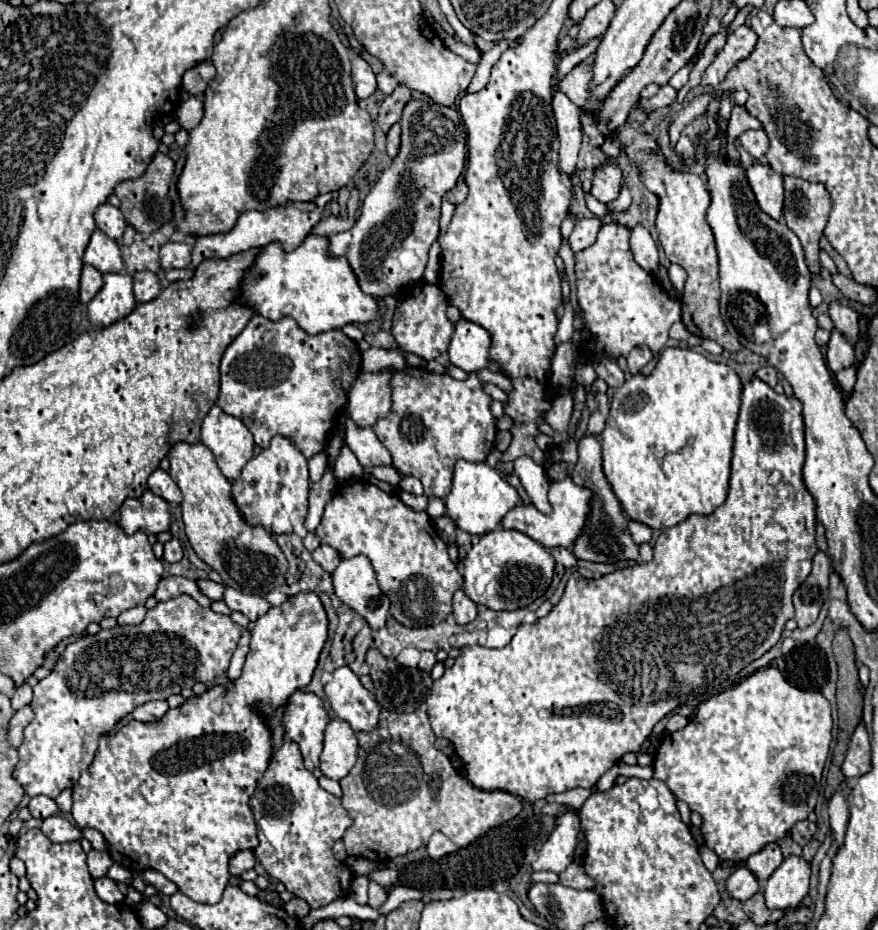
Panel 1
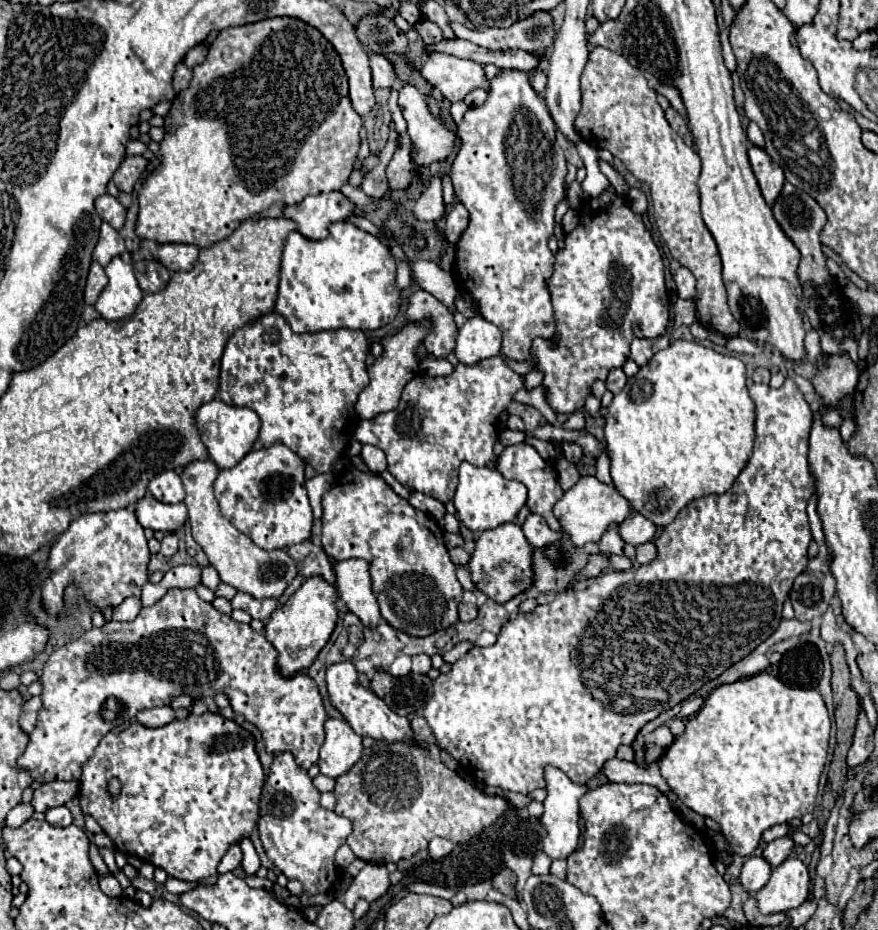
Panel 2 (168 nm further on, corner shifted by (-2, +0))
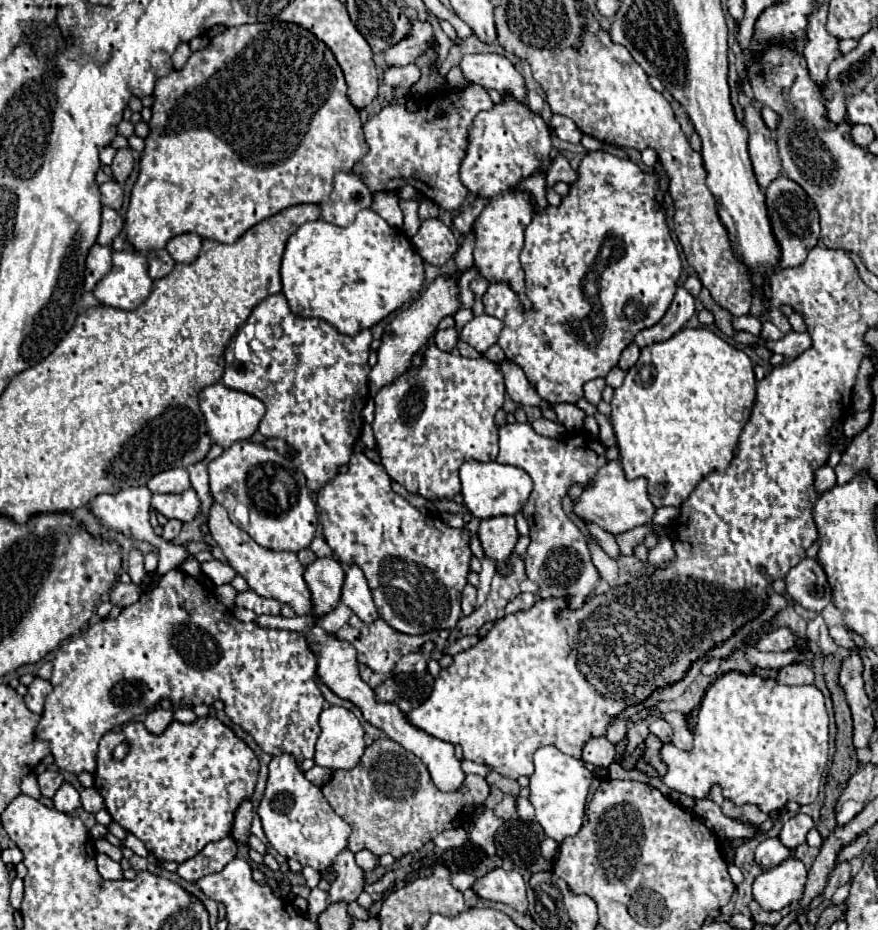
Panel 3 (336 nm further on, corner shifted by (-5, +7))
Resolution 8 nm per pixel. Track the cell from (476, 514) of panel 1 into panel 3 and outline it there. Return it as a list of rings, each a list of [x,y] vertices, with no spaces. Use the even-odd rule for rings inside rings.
[[[475,460],[465,462],[459,470],[459,476],[463,484],[461,494],[465,498],[465,506],[473,516],[481,520],[491,516],[515,516],[517,512],[523,510],[533,490],[531,476],[525,470],[499,462],[475,462]]]

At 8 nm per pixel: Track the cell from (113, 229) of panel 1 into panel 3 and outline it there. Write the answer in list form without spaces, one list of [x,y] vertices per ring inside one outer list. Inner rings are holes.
[[[115,180],[101,184],[99,192],[101,192],[101,204],[103,206],[109,206],[113,210],[121,208],[121,204],[123,204],[123,190],[121,190],[121,186]]]

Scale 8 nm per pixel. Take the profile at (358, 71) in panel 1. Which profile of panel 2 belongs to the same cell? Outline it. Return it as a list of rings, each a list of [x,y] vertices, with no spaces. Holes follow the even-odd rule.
[[[370,55],[370,67],[372,67],[372,83],[374,89],[382,89],[382,87],[398,87],[398,79],[394,75],[394,67],[388,59],[384,59],[382,55]]]

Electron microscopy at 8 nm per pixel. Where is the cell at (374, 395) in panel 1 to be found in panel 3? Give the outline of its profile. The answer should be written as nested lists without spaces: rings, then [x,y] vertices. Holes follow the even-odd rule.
[[[441,274],[437,276],[429,288],[419,296],[419,300],[415,300],[409,308],[401,310],[385,328],[383,338],[381,338],[381,348],[379,348],[379,362],[373,366],[371,374],[369,374],[369,388],[371,394],[377,394],[379,388],[383,388],[385,384],[389,384],[389,380],[397,378],[401,372],[405,372],[411,364],[411,358],[415,352],[419,352],[427,340],[435,334],[437,324],[445,318],[445,316],[453,316],[461,306],[459,300],[459,278],[455,274]]]

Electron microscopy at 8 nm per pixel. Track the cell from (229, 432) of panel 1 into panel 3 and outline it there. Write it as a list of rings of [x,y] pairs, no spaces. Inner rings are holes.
[[[221,382],[205,386],[199,392],[199,406],[201,406],[201,412],[205,416],[211,440],[223,448],[229,448],[237,440],[249,440],[255,434],[261,418],[265,416],[265,404],[259,398],[255,398],[247,392],[227,388]]]

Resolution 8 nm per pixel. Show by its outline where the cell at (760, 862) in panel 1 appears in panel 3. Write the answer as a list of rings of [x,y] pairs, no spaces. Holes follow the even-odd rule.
[[[797,814],[789,820],[785,820],[783,828],[781,828],[781,834],[779,834],[779,840],[789,848],[789,850],[795,850],[797,846],[801,846],[805,842],[805,836],[807,832],[813,828],[813,820],[811,816],[807,814]]]

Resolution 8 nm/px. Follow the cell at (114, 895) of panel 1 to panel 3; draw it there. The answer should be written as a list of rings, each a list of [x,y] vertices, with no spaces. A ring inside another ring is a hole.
[[[97,854],[97,870],[99,870],[99,874],[101,874],[105,880],[121,880],[121,878],[123,878],[123,872],[121,872],[119,862],[111,860],[111,858],[105,856],[105,854]]]

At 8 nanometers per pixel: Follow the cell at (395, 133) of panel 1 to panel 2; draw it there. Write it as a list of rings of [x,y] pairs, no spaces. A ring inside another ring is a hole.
[[[400,133],[396,151],[394,151],[390,165],[386,169],[386,177],[388,177],[390,187],[400,189],[400,191],[408,189],[408,185],[412,181],[412,173],[414,173],[414,167],[410,163],[410,137],[406,133]]]

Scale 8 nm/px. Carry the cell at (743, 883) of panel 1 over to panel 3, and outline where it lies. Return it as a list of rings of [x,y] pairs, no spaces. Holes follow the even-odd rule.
[[[767,838],[763,840],[755,850],[755,862],[763,868],[773,868],[785,862],[791,856],[791,850],[781,844],[779,838]]]

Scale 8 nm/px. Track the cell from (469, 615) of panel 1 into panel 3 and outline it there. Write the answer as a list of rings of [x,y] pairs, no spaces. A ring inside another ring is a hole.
[[[467,584],[467,586],[463,588],[463,592],[461,592],[461,606],[463,606],[463,614],[465,614],[465,616],[469,616],[469,614],[473,612],[475,600],[477,600],[477,590],[475,590],[471,584]]]

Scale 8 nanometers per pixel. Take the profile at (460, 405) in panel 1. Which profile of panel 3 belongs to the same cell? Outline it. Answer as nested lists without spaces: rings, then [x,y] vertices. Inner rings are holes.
[[[431,344],[417,368],[405,370],[375,394],[375,420],[371,428],[381,464],[389,478],[405,486],[411,494],[423,496],[427,500],[453,500],[453,496],[461,492],[459,468],[463,462],[493,462],[497,458],[499,448],[495,414],[503,406],[503,398],[503,374],[495,362],[489,362],[485,356],[473,360],[459,354],[441,352],[435,344]]]

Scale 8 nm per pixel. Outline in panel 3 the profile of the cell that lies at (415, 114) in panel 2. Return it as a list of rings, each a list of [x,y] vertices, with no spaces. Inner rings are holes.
[[[407,64],[407,66],[387,66],[387,68],[385,68],[383,80],[385,80],[385,84],[389,84],[389,86],[393,86],[393,88],[401,86],[401,88],[409,90],[409,88],[419,80],[419,76],[421,76],[421,74],[419,74],[417,64]]]

